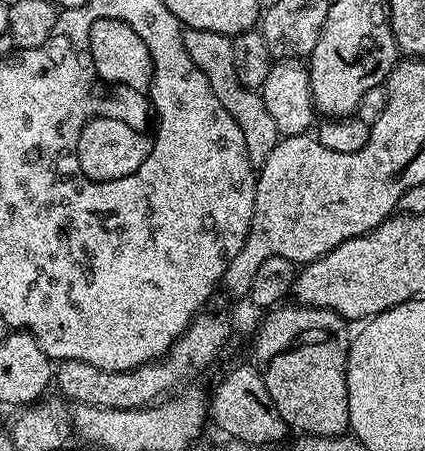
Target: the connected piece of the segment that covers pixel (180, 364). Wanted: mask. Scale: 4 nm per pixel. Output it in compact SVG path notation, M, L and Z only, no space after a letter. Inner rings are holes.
M201 310L196 319L188 325L188 329L175 340L158 360L151 364L138 366L132 372L111 372L98 370L98 366L90 366L90 362L62 360L54 368L54 388L65 401L86 406L98 406L110 410L130 410L146 408L167 397L173 390L185 383L191 372L200 372L216 356L216 351L232 336L232 324L224 312L208 312ZM180 384L180 385L179 385ZM172 388L172 389L171 389Z

